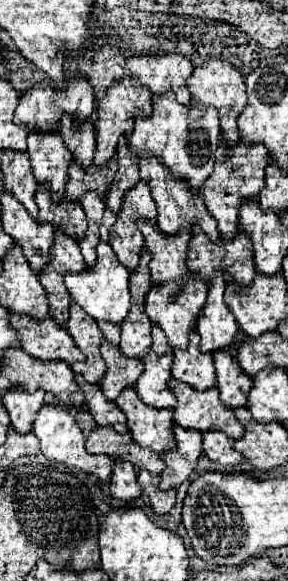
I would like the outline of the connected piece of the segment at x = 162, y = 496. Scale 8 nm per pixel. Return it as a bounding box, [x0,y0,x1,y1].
[144,486,176,514]

